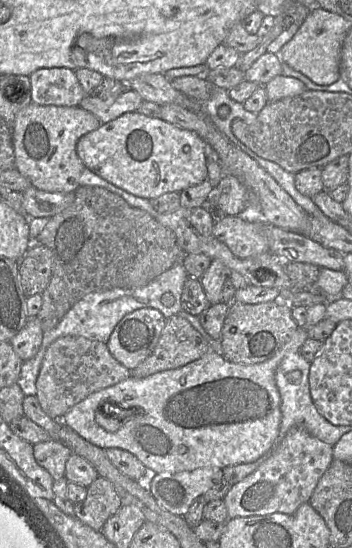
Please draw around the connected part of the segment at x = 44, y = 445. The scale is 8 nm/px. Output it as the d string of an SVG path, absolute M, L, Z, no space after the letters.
M49 439L33 444L36 462L46 469L54 480L65 477L66 462L73 453L59 440Z

